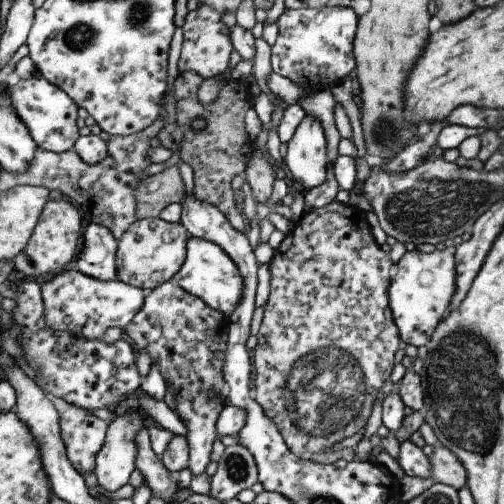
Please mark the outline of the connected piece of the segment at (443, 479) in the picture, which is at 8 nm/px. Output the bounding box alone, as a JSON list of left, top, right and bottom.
[431,443,467,491]

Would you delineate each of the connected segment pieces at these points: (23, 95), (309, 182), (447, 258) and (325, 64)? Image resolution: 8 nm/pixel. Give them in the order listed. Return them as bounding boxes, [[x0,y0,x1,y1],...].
[[6,75,80,153],[284,115,327,190],[387,249,456,346],[271,7,359,92]]

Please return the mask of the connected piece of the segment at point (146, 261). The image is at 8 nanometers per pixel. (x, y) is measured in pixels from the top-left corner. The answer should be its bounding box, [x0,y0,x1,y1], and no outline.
[117,216,189,290]

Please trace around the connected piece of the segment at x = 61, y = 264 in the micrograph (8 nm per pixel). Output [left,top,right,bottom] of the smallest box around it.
[13,198,82,280]

